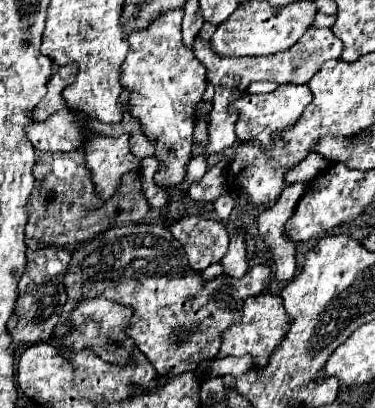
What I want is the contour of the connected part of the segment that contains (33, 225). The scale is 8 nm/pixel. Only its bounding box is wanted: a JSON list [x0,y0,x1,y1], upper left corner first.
[27,149,151,245]

